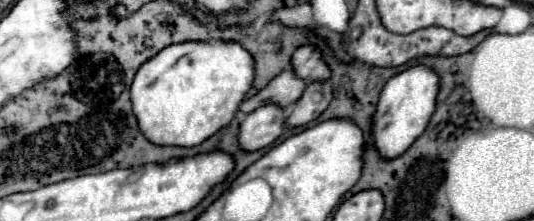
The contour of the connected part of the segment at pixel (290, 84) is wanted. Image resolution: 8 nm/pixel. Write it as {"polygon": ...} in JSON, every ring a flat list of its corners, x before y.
{"polygon":[[287,68,279,76,275,76,263,90,259,90,255,96,243,100,239,110,247,114,259,106,265,106,267,102,275,102,277,106,287,108,301,98,305,86,307,86,307,82,303,78,299,78,291,68]]}

